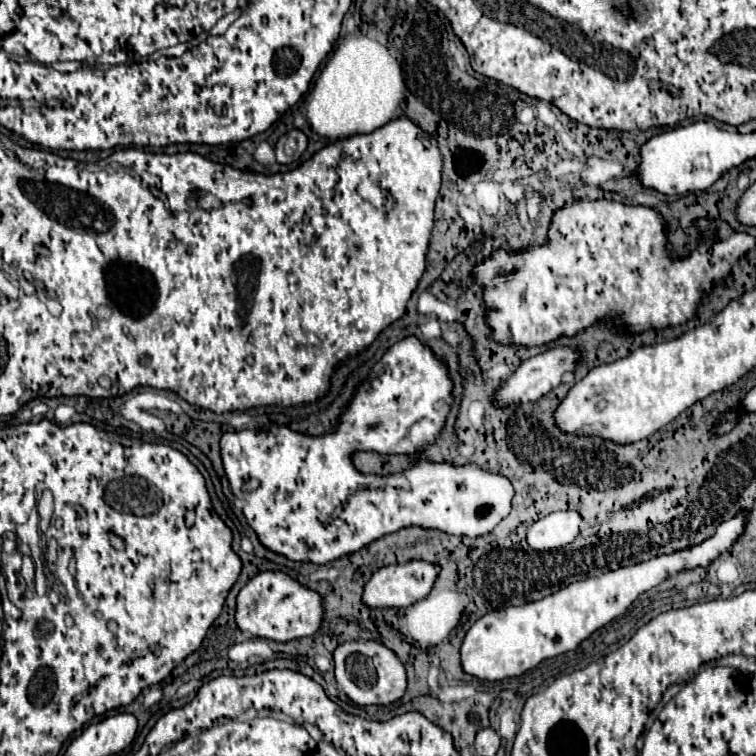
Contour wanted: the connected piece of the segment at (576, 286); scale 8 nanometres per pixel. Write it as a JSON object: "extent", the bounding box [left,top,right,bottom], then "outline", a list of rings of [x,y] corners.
{"extent":[475,200,755,346],"outline":[[[577,200],[567,204],[555,212],[549,230],[549,242],[545,246],[517,254],[499,250],[475,268],[477,280],[485,286],[485,302],[489,308],[487,322],[493,328],[495,338],[503,344],[539,346],[555,340],[561,334],[573,336],[603,316],[613,316],[617,322],[627,324],[631,332],[679,326],[695,314],[705,288],[723,280],[733,262],[755,246],[755,238],[733,232],[725,222],[699,220],[697,226],[703,230],[699,248],[685,260],[671,260],[665,248],[663,220],[659,214],[655,214],[655,210],[607,200]]]}

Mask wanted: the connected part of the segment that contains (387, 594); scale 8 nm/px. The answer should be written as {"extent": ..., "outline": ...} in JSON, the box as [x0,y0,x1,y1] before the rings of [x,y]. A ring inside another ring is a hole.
{"extent":[361,560,439,608],"outline":[[[413,560],[413,562],[407,562],[407,564],[383,566],[365,584],[361,600],[367,608],[403,608],[403,606],[411,606],[413,602],[425,598],[431,592],[431,586],[437,578],[437,572],[439,572],[439,568],[435,564],[421,562],[421,560]]]}

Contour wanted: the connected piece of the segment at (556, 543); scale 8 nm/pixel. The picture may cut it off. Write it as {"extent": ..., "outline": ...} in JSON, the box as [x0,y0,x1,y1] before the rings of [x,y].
{"extent":[527,512,581,550],"outline":[[[551,512],[537,520],[527,532],[527,544],[533,550],[553,550],[567,546],[579,534],[581,516],[577,512]]]}

